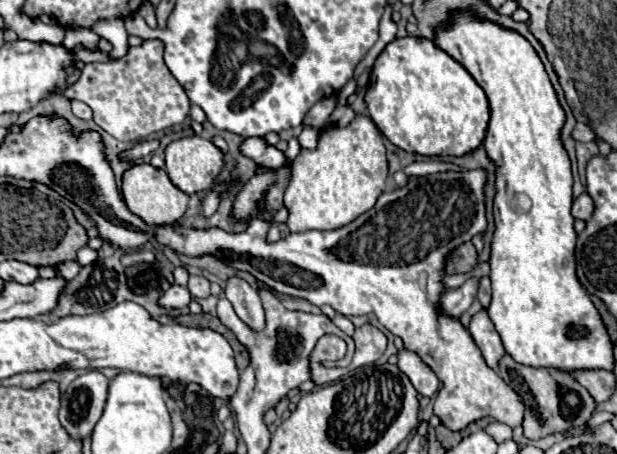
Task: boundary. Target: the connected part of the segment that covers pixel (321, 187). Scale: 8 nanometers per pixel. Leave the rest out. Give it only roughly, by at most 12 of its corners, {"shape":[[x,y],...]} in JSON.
{"shape":[[369,116],[325,128],[285,190],[291,232],[347,226],[389,174]]}

